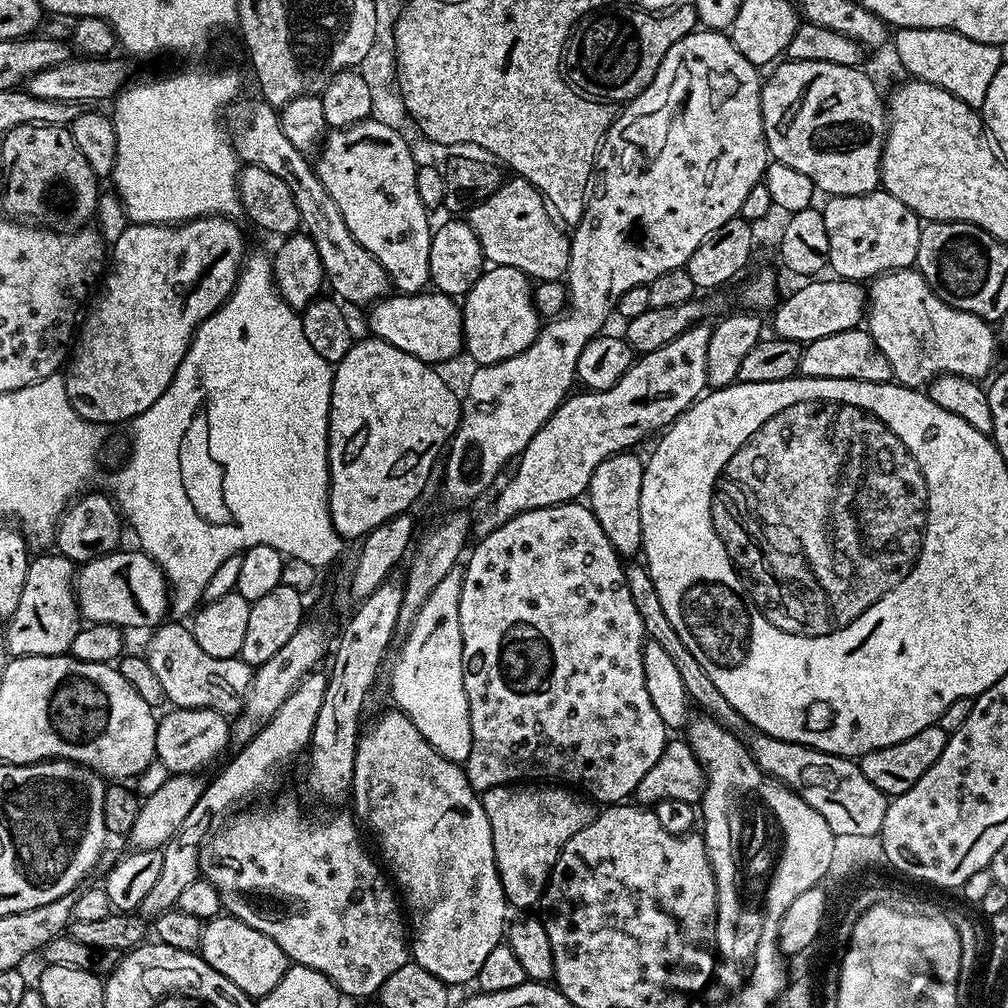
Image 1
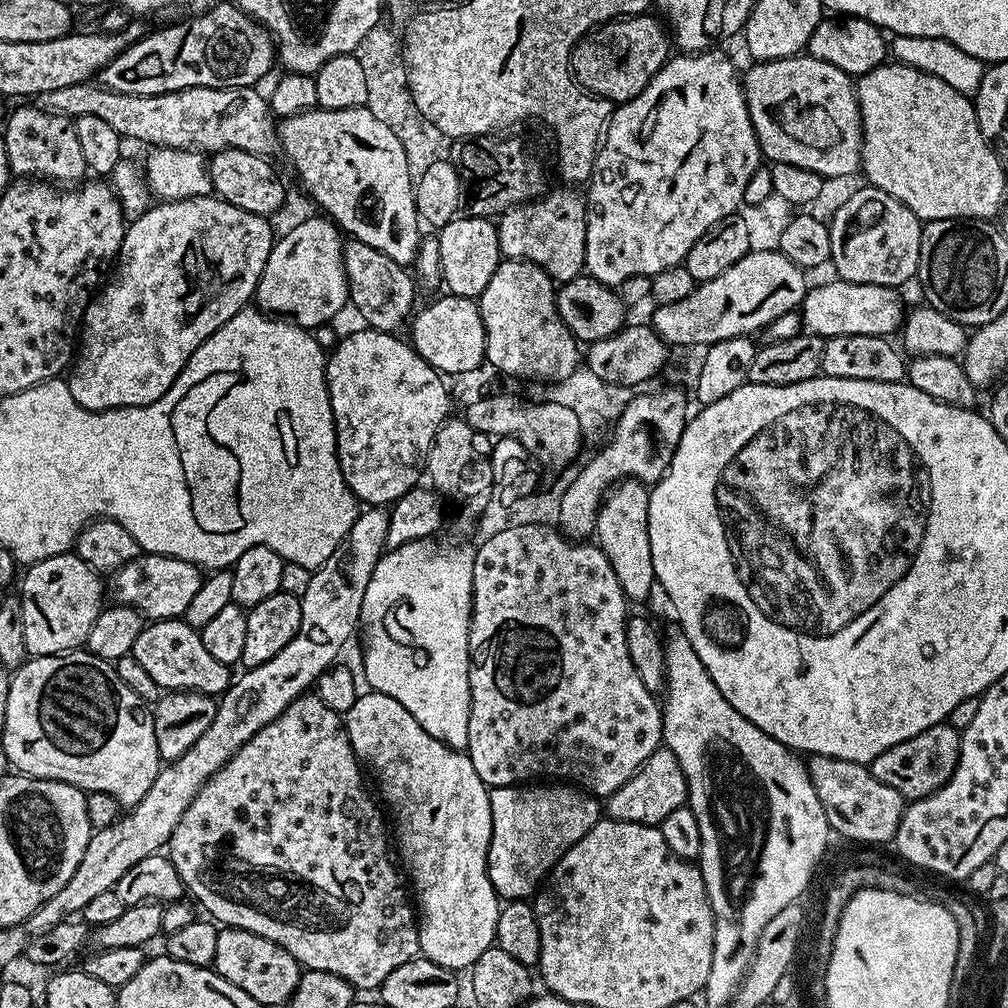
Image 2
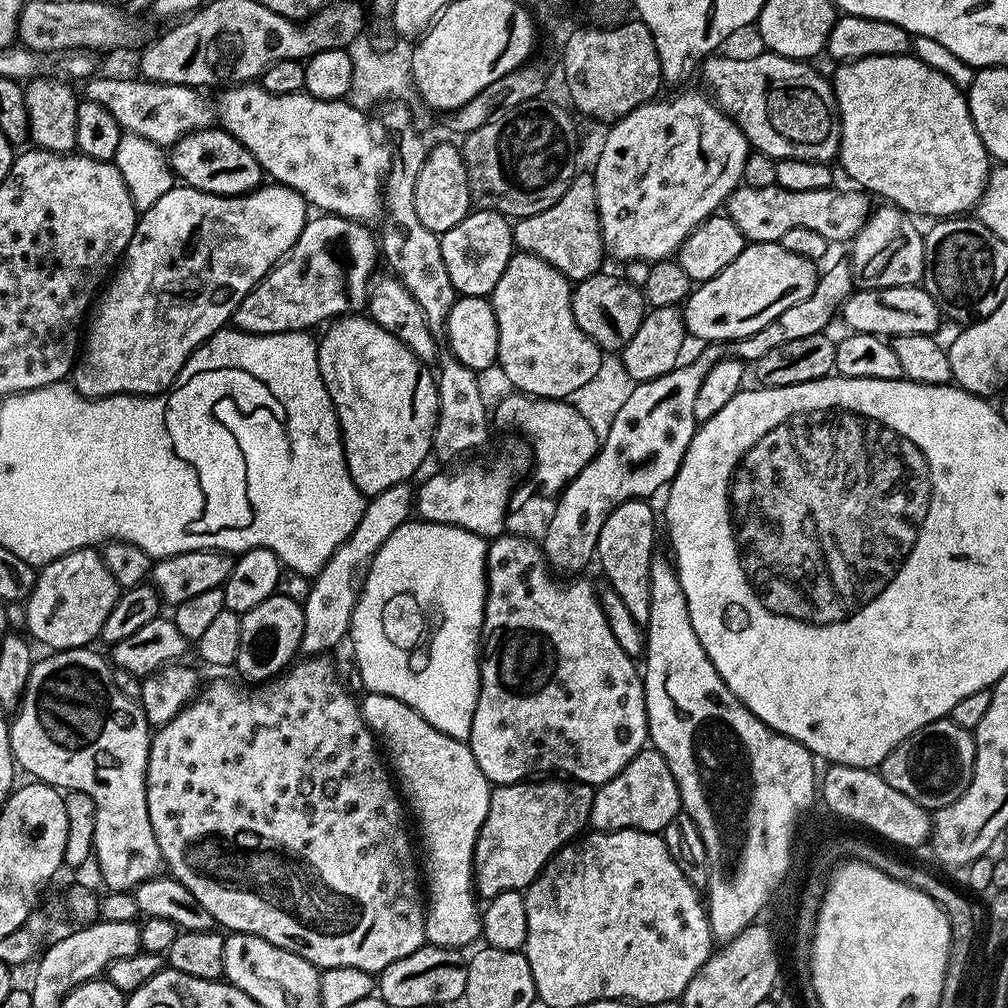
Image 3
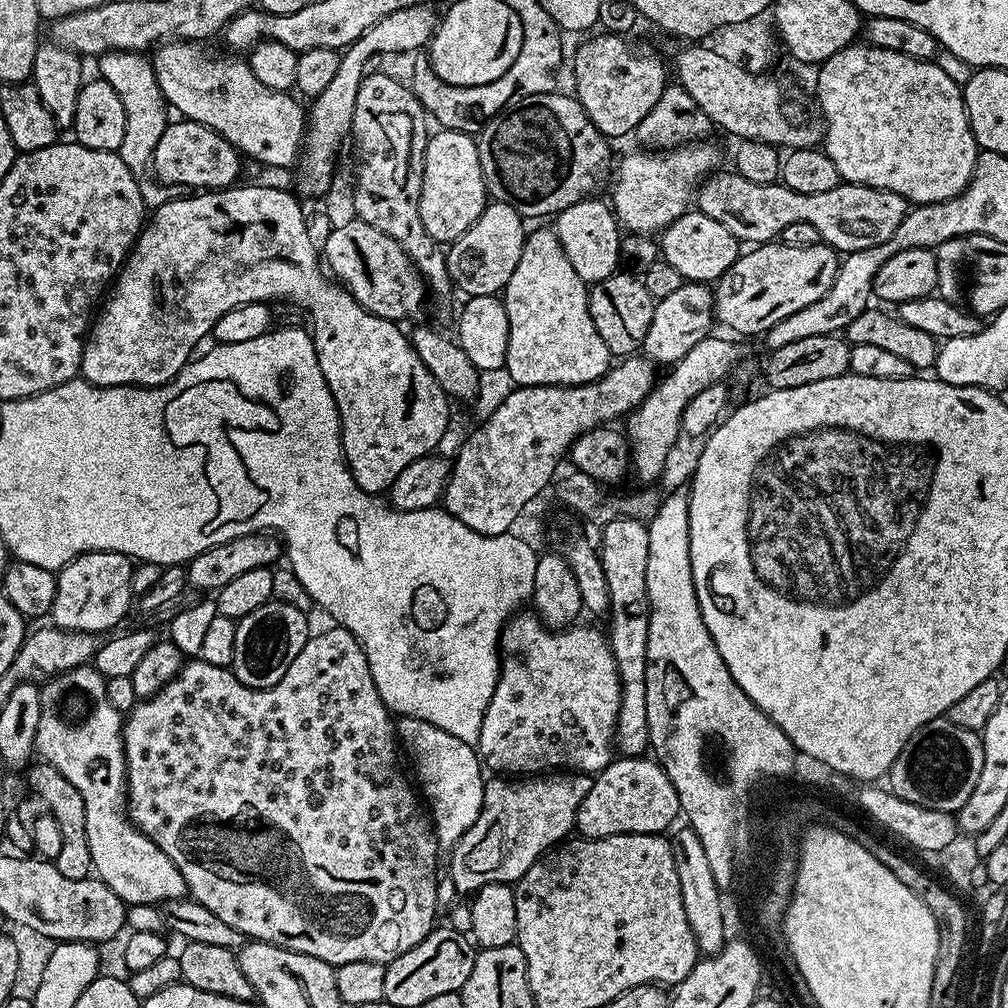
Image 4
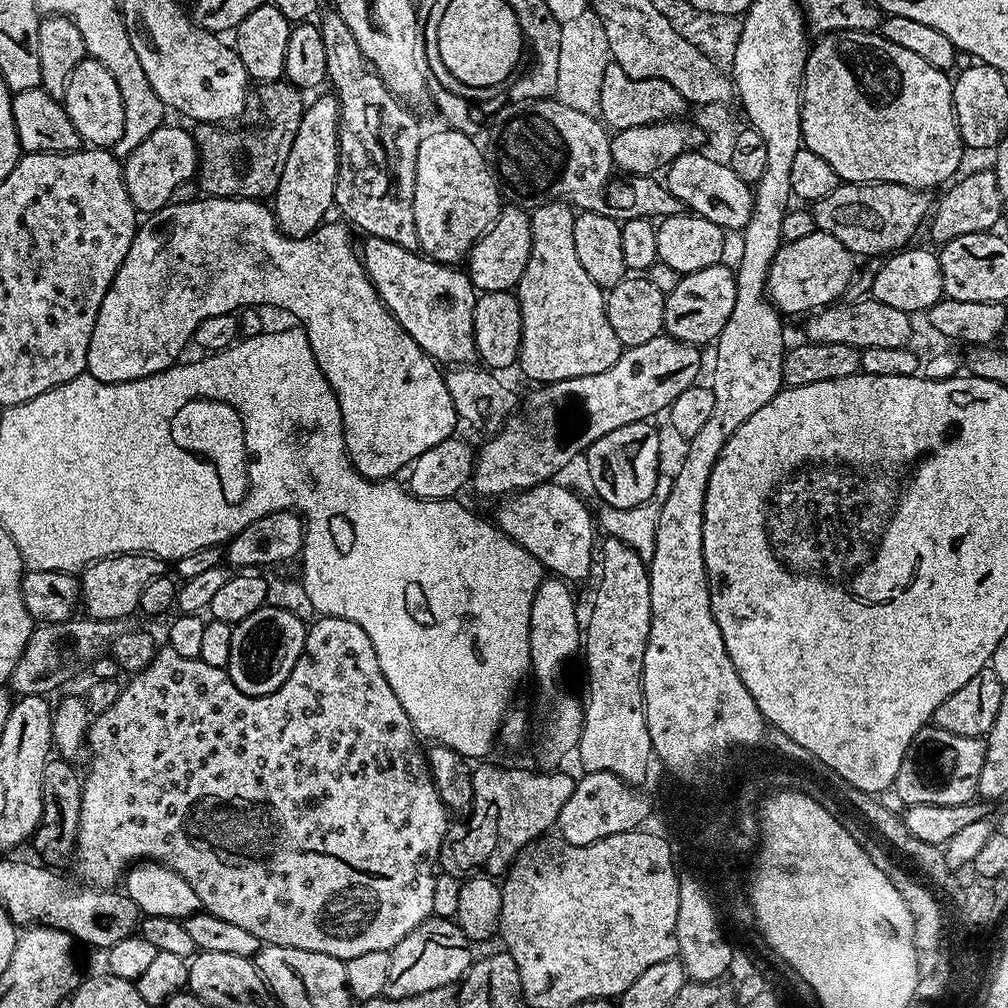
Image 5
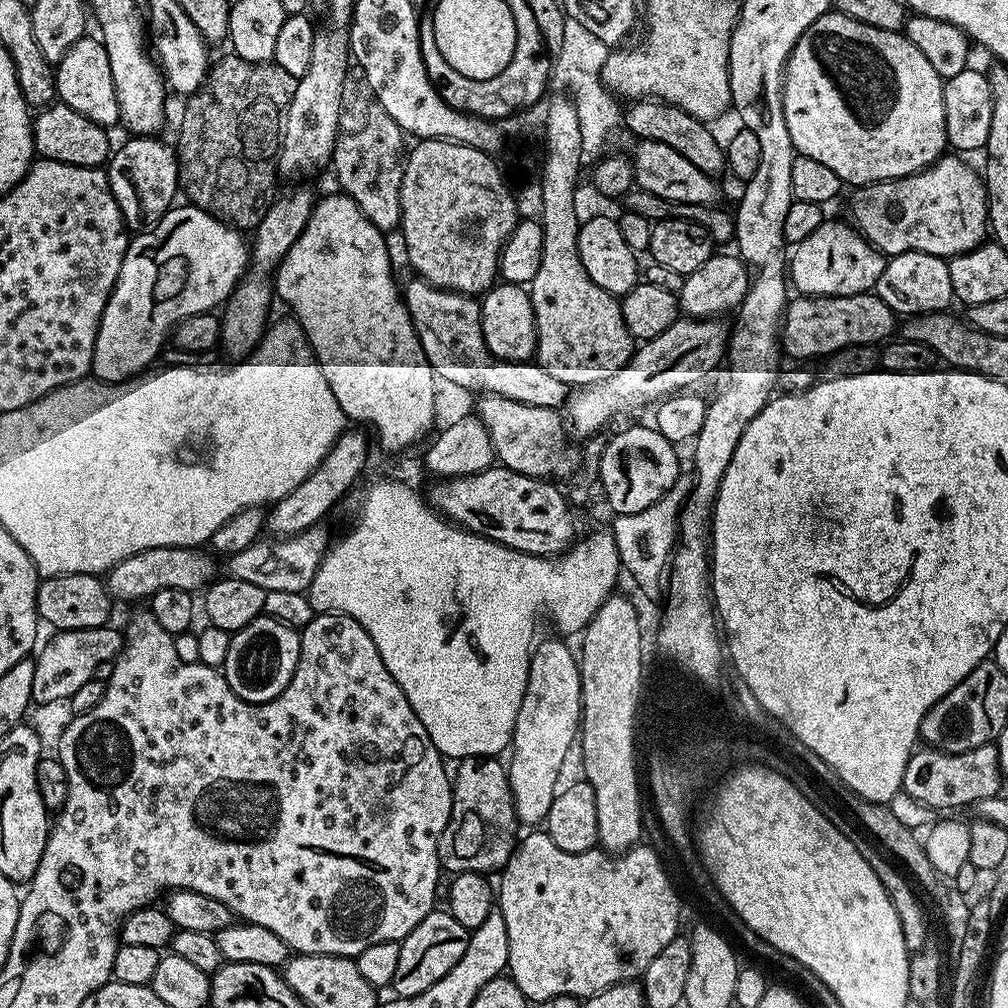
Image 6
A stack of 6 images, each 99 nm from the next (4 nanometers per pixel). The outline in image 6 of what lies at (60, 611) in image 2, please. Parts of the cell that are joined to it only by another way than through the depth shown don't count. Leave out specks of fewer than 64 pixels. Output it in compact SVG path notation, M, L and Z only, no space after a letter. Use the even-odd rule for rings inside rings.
M162 546L142 550L108 569L106 573L108 595L112 597L113 601L120 602L120 600L147 601L160 588L186 590L196 594L207 589L208 585L213 583L214 577L217 575L217 573L215 574L215 562L217 563L213 553L200 546L195 548Z

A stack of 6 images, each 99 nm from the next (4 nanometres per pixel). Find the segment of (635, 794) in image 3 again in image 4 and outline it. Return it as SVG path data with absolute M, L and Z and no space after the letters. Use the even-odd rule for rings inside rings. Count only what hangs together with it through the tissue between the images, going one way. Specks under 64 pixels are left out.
M621 755L592 776L590 790L576 814L575 831L583 839L597 840L631 832L664 834L677 823L681 811L674 782L670 782L655 759L644 759L643 755Z

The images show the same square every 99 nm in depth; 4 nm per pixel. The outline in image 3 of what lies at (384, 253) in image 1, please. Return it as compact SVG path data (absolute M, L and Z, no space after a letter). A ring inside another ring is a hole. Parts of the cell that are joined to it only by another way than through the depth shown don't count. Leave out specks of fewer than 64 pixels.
M249 82L228 86L214 100L214 112L219 127L229 132L260 164L261 173L268 172L273 181L283 184L297 192L309 205L312 204L324 214L341 216L343 220L356 220L365 226L375 225L375 220L385 215L384 178L388 174L388 165L393 153L384 144L376 141L372 128L361 109L354 107L347 99L319 100L307 92L274 94L268 92L259 83Z

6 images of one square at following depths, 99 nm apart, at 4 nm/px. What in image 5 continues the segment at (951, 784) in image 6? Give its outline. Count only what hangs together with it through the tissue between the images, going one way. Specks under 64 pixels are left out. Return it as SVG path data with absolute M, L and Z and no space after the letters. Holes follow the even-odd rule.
M925 726L910 742L906 754L902 758L902 766L898 766L894 793L901 800L901 805L929 804L930 806L958 806L967 804L978 793L978 774L982 774L984 761L984 740L979 736L959 736L950 734L950 730L942 730L935 726Z

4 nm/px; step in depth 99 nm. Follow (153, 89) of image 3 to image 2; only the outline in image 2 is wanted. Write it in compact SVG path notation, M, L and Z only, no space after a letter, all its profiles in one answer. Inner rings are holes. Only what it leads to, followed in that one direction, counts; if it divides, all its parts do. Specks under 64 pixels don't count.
M99 82L62 86L62 90L50 90L38 98L39 107L47 112L57 112L63 116L77 117L94 114L94 118L102 118L122 138L128 136L132 140L141 140L147 146L157 148L183 148L195 150L201 154L220 152L223 148L237 148L247 152L264 150L260 148L275 149L278 144L278 128L275 124L271 108L265 93L259 87L239 88L183 88L170 94L157 96L135 96L115 92L112 88L105 88Z

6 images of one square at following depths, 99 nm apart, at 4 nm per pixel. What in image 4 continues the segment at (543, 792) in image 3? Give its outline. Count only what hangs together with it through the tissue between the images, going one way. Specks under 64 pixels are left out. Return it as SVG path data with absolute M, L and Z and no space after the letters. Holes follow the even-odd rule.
M556 770L539 778L492 779L484 785L482 810L474 826L470 826L470 830L466 830L466 834L462 834L462 838L458 838L458 842L450 848L452 861L448 864L448 872L452 875L450 883L457 893L475 894L487 884L515 885L516 881L522 878L522 874L526 874L526 870L534 866L539 856L561 843L575 829L578 806L582 804L582 798L586 798L592 785L591 775L572 770Z

